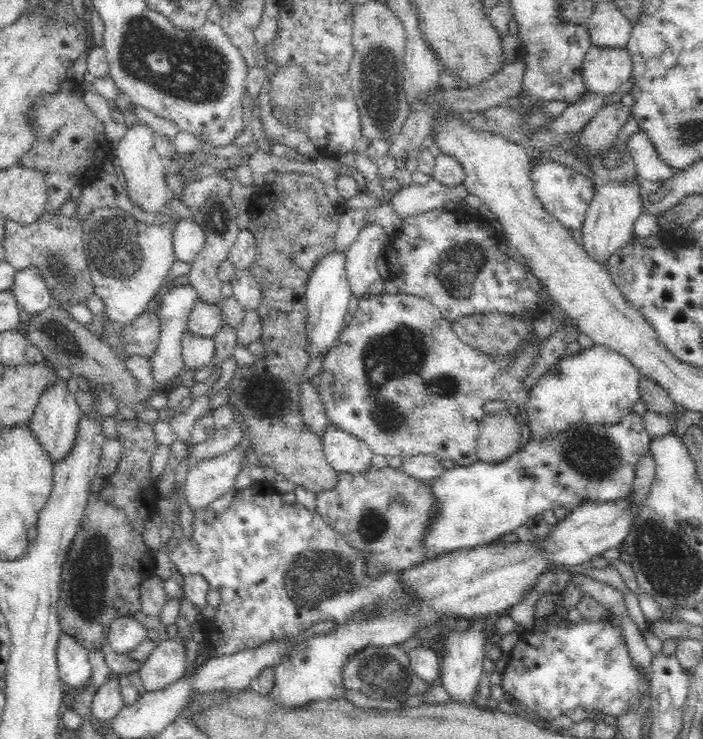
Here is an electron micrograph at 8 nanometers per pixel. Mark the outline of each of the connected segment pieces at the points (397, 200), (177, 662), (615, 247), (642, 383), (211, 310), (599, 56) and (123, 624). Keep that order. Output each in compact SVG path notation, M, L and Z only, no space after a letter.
M432 177L428 184L412 183L406 188L393 192L388 202L394 205L400 217L416 215L444 207L444 204L460 204L468 198L468 187L462 181L460 184L446 185Z
M175 639L156 645L139 671L146 693L164 690L168 684L178 682L187 673L184 643Z
M638 180L630 183L619 181L598 183L596 194L582 224L581 248L594 263L604 266L604 269L607 269L609 259L635 236L634 223L643 212L639 203L638 187Z
M645 376L639 379L639 395L644 402L644 411L653 412L674 421L679 417L676 403L662 387Z
M198 297L189 312L186 328L202 336L214 337L224 324L224 312L221 304L211 304Z
M594 45L586 52L582 69L586 92L596 91L608 96L632 77L632 55L627 45Z
M122 615L110 623L108 645L116 653L127 654L146 639L144 627L132 615Z

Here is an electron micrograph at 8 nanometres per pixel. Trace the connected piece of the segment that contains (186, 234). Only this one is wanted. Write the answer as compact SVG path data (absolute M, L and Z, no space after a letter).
M180 219L173 226L170 241L172 241L172 255L176 261L192 263L198 252L204 248L204 233L193 220Z

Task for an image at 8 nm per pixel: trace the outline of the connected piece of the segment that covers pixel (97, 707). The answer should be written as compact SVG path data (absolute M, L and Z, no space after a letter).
M111 673L99 686L92 702L92 714L98 721L111 722L120 712L124 703L118 675Z

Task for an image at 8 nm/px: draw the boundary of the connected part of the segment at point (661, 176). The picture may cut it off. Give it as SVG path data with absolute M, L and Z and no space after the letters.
M641 130L632 134L626 144L632 155L639 180L666 180L676 171L658 156L651 140Z

